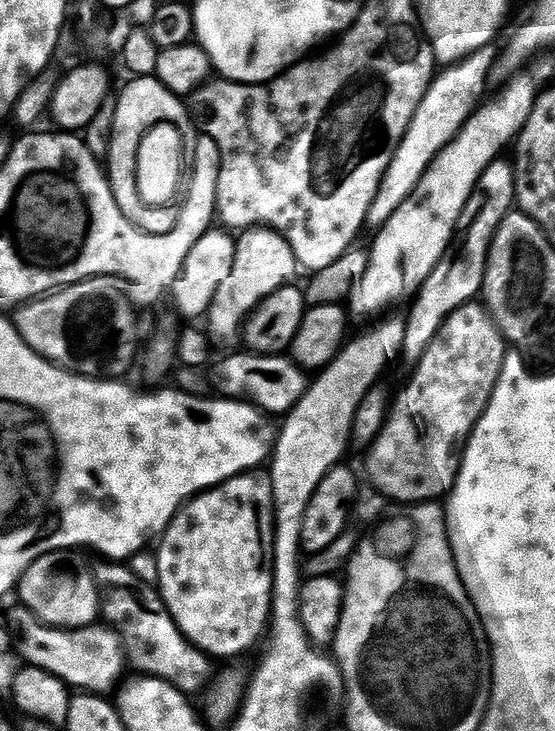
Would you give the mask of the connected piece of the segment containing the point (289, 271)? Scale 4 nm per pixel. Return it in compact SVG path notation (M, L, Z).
M251 228L239 233L236 240L236 253L234 254L234 270L230 270L230 278L226 278L226 282L222 286L218 286L218 294L214 298L211 307L206 313L207 331L210 333L210 339L217 349L232 348L228 350L236 350L236 348L245 339L246 321L256 312L264 301L270 299L274 293L289 287L293 283L292 280L298 273L298 265L296 263L296 255L294 250L284 236L278 232L274 232L269 228Z

